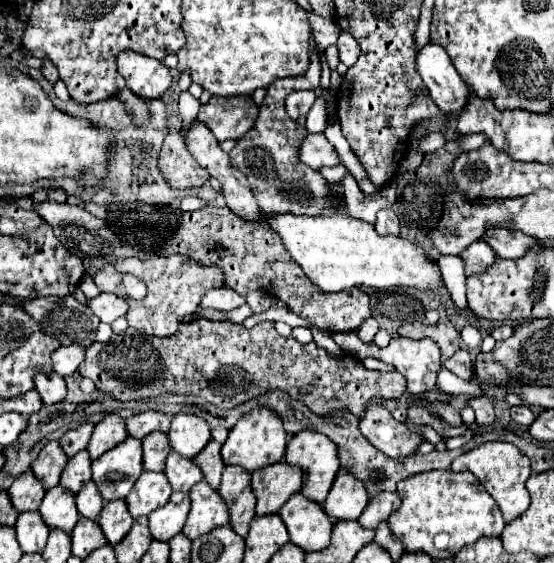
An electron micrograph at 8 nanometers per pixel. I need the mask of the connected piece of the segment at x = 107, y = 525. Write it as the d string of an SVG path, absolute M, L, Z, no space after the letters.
M106 502L102 508L102 514L98 518L98 524L110 546L120 544L120 540L130 532L132 522L134 520L128 514L126 502Z

